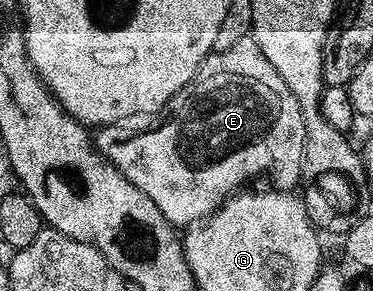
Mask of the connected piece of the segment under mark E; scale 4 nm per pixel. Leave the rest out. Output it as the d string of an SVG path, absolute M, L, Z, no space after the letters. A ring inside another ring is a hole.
M252 35L239 38L239 42L235 42L235 46L231 46L226 52L210 52L199 66L199 70L191 78L191 82L187 82L187 86L183 86L183 90L179 90L159 111L147 114L131 114L131 118L119 118L119 122L100 125L95 132L96 151L100 152L113 167L120 170L143 194L147 194L147 198L151 198L151 202L155 202L155 206L159 206L163 218L167 218L169 224L181 230L188 229L194 224L200 224L206 216L211 215L216 208L226 203L238 189L245 186L240 186L240 184L245 184L248 180L263 175L264 172L273 179L272 187L274 189L296 189L296 184L300 185L303 180L301 166L304 145L305 119L299 110L299 102L295 98L295 94L291 94L291 90L287 90L287 82L283 82L283 78L279 78L275 66L271 66L271 62L267 62L267 58L263 58L263 50L259 50Z

